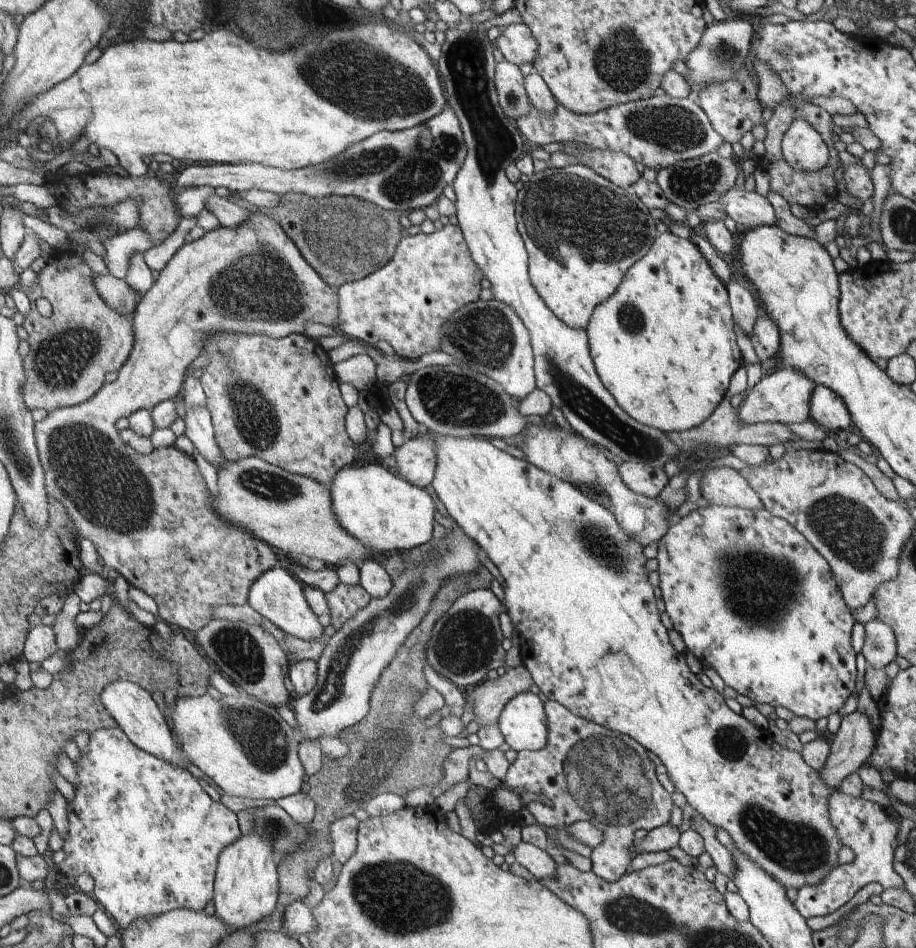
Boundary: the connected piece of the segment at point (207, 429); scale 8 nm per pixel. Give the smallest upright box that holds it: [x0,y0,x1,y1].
[185,406,225,472]

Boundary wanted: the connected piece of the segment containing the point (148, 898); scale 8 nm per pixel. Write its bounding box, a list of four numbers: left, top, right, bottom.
[58,727,241,930]

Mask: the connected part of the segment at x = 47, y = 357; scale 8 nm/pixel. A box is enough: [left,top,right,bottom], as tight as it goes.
[23,250,137,413]

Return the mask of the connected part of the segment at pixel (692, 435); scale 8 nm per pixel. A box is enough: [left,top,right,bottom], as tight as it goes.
[666,396,797,450]

